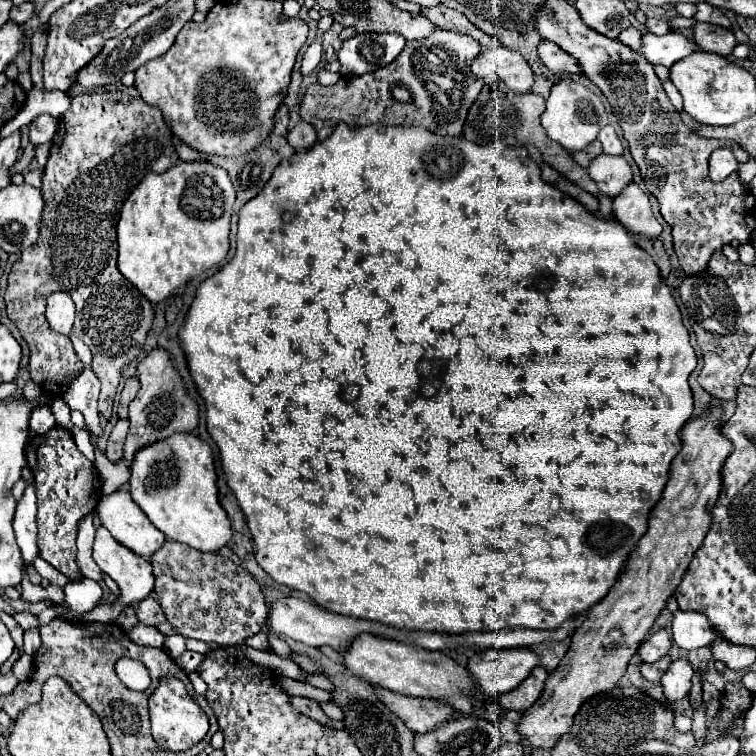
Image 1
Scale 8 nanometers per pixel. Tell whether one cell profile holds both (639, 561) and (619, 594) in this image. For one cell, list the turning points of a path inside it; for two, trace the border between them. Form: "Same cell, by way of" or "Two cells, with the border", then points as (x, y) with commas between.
Same cell, by way of (632, 578)

